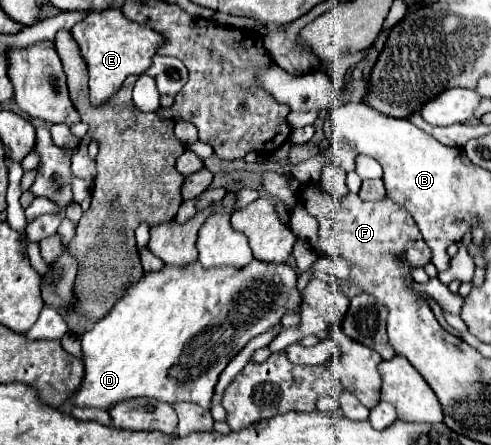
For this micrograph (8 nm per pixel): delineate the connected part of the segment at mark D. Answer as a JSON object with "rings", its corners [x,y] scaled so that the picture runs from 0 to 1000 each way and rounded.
{"rings":[[[513,580],[513,593],[501,593],[497,602],[415,602],[403,584],[399,593],[387,593],[383,602],[358,602],[358,598],[342,598],[334,593],[326,607],[318,611],[293,611],[285,620],[285,629],[277,638],[269,638],[253,665],[240,674],[240,683],[232,683],[220,697],[220,710],[212,710],[208,719],[200,719],[187,742],[179,742],[175,751],[167,751],[167,787],[171,787],[171,822],[175,822],[175,845],[159,872],[159,881],[143,894],[147,912],[163,912],[163,917],[208,917],[220,921],[228,908],[257,899],[257,894],[277,894],[277,890],[310,890],[322,894],[330,903],[363,903],[363,899],[383,899],[383,903],[399,903],[411,917],[428,917],[428,899],[436,885],[436,867],[444,858],[448,836],[464,822],[464,813],[525,751],[550,742],[554,733],[562,733],[574,710],[582,701],[607,701],[611,679],[615,679],[615,661],[611,652],[603,652],[603,602],[591,593],[538,593],[534,584]]]}

